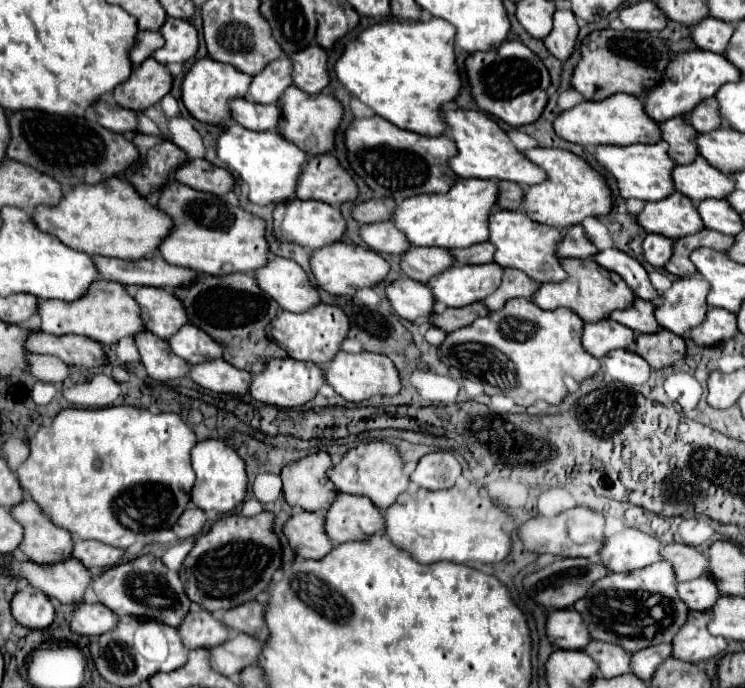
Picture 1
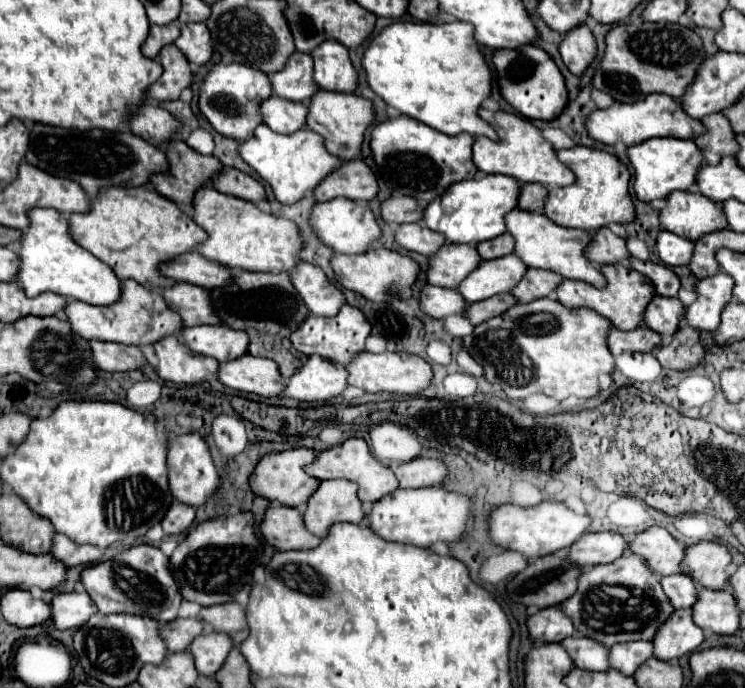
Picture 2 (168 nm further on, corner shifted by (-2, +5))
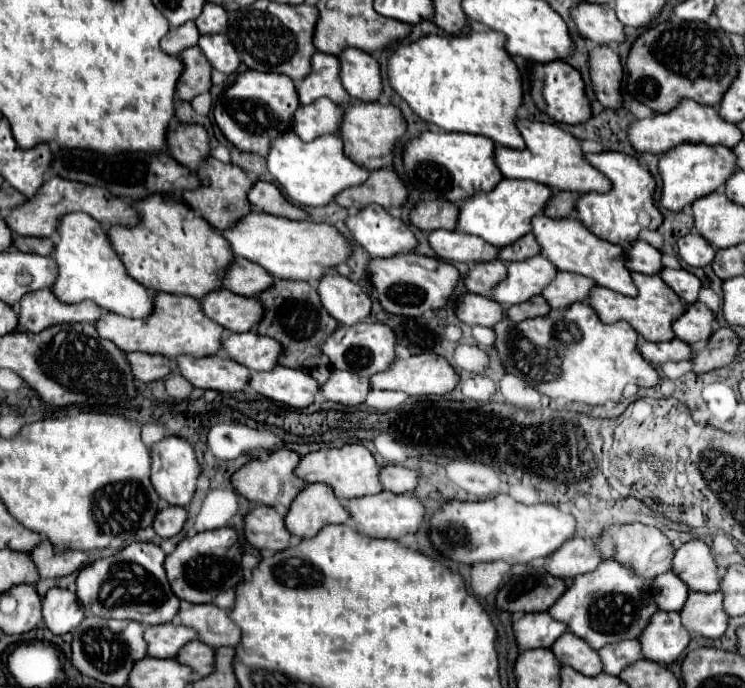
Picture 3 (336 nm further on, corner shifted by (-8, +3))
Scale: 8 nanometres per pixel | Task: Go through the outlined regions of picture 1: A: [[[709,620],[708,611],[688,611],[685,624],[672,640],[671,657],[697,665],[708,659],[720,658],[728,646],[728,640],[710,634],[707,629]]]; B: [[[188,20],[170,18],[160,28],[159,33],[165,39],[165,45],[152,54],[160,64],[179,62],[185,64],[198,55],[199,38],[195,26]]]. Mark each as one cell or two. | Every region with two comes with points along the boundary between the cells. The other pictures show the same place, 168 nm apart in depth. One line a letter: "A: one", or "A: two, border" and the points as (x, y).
A: one
B: one

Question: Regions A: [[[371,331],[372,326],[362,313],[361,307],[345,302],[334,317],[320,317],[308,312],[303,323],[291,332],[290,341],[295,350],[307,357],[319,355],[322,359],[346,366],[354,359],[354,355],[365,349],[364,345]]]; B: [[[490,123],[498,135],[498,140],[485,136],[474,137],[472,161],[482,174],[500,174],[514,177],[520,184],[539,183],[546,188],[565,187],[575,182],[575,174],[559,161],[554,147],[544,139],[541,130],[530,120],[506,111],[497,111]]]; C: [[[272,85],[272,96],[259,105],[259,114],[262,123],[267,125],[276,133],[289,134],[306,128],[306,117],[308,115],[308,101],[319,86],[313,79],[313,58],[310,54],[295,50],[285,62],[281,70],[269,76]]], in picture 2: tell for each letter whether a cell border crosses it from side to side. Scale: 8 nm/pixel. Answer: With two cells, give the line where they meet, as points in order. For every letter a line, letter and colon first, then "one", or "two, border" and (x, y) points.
A: one
B: one
C: two, border (272, 96), (275, 95), (288, 100), (306, 103)

